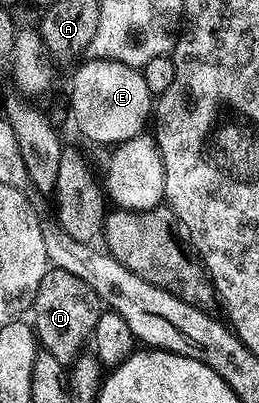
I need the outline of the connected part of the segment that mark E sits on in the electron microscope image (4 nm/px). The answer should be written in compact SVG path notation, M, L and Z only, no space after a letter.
M91 58L82 64L70 82L70 110L74 113L79 132L90 142L103 142L106 148L113 148L119 142L132 140L143 133L152 118L152 95L148 92L148 84L144 84L141 69L107 58Z

